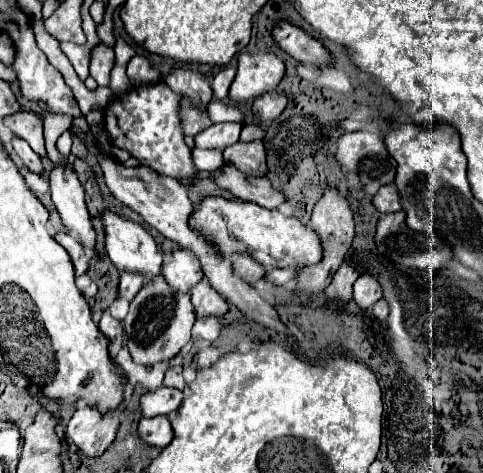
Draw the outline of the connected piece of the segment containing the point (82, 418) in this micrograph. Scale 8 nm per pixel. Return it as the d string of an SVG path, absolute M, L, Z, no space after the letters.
M80 405L66 425L66 439L74 443L86 457L100 457L108 445L114 441L116 429L120 425L122 407L114 413L100 415L94 407Z

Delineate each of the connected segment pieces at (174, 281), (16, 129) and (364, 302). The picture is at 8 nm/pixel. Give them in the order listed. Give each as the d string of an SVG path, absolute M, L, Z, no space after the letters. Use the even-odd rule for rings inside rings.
M186 249L174 251L170 257L166 257L162 275L164 275L166 283L178 293L190 293L190 289L196 283L200 283L204 277L200 263L194 261L190 251L186 251Z
M18 111L14 115L4 117L4 125L10 127L16 137L26 139L28 145L38 155L46 155L46 151L44 151L44 137L42 137L42 121L40 121L40 117L36 113Z
M360 275L354 283L354 303L360 309L370 309L382 297L380 285L370 275Z

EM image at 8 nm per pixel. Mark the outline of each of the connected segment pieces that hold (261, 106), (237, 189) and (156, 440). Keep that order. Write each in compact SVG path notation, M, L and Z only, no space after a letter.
M272 91L272 93L262 95L260 99L254 101L252 113L254 113L254 119L258 119L260 123L262 121L274 121L284 111L284 107L286 107L286 97Z
M222 165L222 167L214 169L214 181L222 189L228 189L236 199L254 201L268 209L276 209L284 201L282 193L278 193L266 177L242 175L232 165Z
M166 415L160 417L142 417L140 421L140 437L144 443L154 445L154 447L166 447L172 441L172 425Z

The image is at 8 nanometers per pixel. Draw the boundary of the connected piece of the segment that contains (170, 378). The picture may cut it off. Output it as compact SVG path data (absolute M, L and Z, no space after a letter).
M182 365L170 367L170 369L166 371L164 385L168 385L168 387L176 387L176 389L180 389L180 391L186 389L186 383L184 383L184 377L182 377Z

